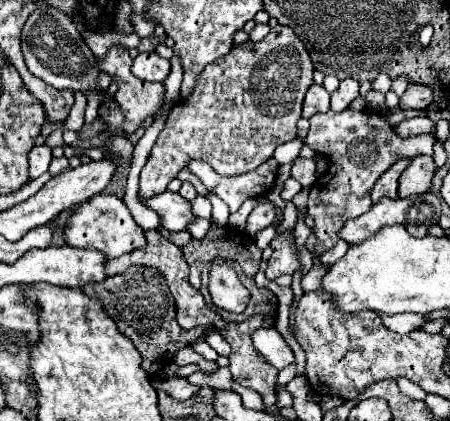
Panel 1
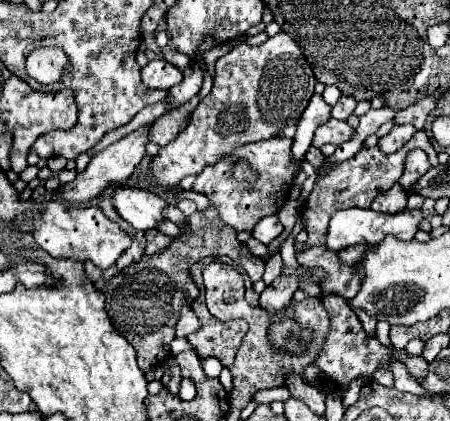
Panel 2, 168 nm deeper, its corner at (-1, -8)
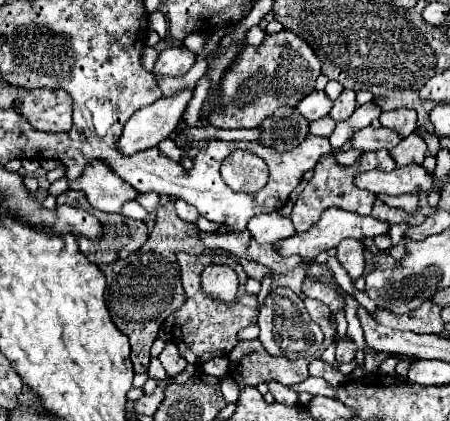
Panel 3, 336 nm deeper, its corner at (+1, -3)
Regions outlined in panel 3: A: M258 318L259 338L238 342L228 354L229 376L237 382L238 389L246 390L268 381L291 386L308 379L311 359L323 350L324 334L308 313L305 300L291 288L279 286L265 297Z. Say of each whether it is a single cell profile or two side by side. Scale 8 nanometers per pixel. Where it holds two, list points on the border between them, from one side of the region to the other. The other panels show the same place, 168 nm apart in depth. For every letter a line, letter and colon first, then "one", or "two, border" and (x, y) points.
A: two, border (258, 338), (261, 345), (270, 354), (286, 356), (291, 359), (302, 356), (310, 359)

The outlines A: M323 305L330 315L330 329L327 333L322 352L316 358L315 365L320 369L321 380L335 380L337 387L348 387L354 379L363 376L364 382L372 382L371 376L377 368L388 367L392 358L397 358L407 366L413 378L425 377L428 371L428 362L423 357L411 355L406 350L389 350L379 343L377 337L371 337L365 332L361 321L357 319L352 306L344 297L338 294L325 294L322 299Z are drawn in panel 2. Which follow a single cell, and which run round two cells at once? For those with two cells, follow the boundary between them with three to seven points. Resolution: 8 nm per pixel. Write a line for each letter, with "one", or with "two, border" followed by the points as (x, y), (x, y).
A: one

